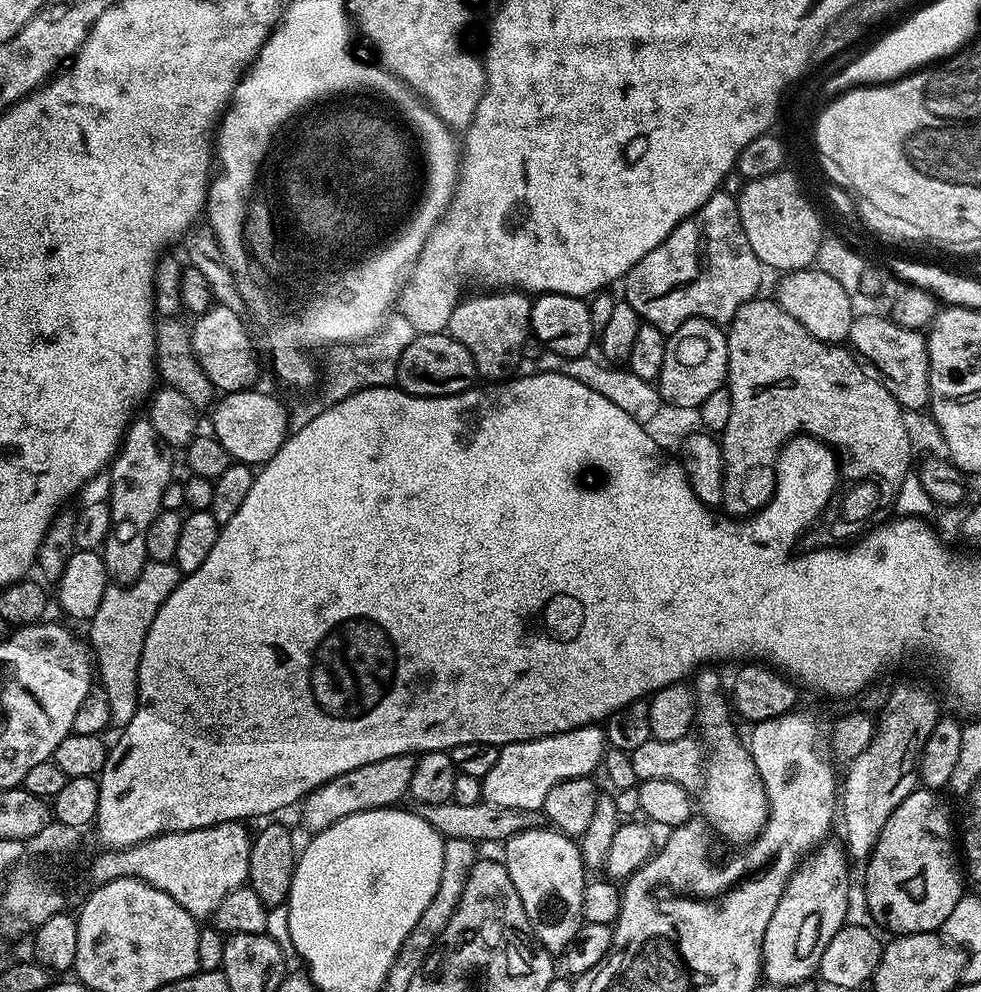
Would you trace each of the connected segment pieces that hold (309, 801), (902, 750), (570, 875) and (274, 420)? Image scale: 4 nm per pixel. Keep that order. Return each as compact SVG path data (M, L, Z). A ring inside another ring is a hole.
M412 754L382 758L382 762L374 762L370 766L358 766L358 770L350 770L326 782L321 788L315 788L304 797L302 807L299 809L305 826L310 830L309 833L315 834L326 830L326 826L334 826L334 822L350 814L399 805L400 799L408 796L410 778L414 778L416 762L417 757Z
M900 684L888 696L880 716L875 721L875 732L870 738L869 745L847 765L848 773L842 776L842 791L838 796L838 812L844 816L844 837L842 843L844 851L853 861L867 861L874 846L878 842L878 834L882 834L882 826L886 826L890 814L898 810L898 802L916 791L920 784L920 759L922 746L926 746L926 738L930 738L930 730L934 730L937 720L941 719L942 712L936 705L936 700L924 688L916 684Z
M533 826L503 841L502 862L510 874L510 882L514 882L514 890L518 890L518 898L522 898L522 910L526 910L526 918L530 918L532 935L546 951L563 954L574 934L578 934L580 925L585 923L582 898L586 867L581 845L573 837L551 826L540 827Z
M229 392L211 405L211 435L228 451L233 461L249 466L262 466L284 445L290 435L289 409L268 392Z

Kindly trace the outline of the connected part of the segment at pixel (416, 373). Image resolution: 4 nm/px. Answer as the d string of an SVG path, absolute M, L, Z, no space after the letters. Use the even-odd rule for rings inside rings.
M443 331L418 334L403 350L398 362L395 383L404 392L415 396L449 396L464 392L477 383L474 358L470 358L470 350L462 346L454 337Z

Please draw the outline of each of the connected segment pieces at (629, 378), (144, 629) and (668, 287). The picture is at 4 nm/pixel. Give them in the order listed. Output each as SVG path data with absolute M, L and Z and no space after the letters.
M545 349L545 352L540 354L538 358L522 359L518 372L522 376L533 376L538 373L560 373L568 378L574 378L575 381L581 382L590 390L597 390L602 397L609 399L610 402L621 407L630 417L645 425L661 406L659 389L651 381L638 378L627 368L609 366L599 359L596 361L590 357L591 355L588 354L582 356L554 354L553 351Z
M153 560L133 584L109 586L87 625L87 639L94 653L94 668L98 673L98 688L106 702L110 702L113 725L128 724L138 710L138 666L142 658L142 646L154 622L154 614L158 614L160 604L170 598L181 579L182 573L175 563Z
M718 190L694 214L683 220L672 233L646 258L642 258L624 275L623 303L629 304L645 324L652 324L658 330L671 334L690 318L712 320L716 324L727 325L734 314L747 300L753 299L764 280L766 269L759 258L750 250L750 242L746 242L746 234L742 230L740 215L736 209L737 197Z

